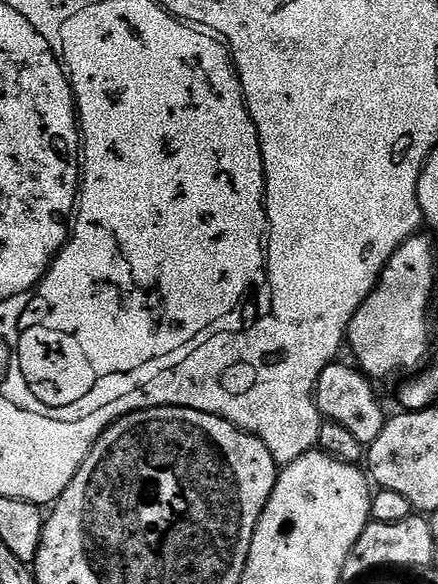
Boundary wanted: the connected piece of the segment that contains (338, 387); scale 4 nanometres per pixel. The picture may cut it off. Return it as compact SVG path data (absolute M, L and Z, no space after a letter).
M335 361L320 373L318 384L314 386L314 399L318 403L318 412L322 414L323 420L344 425L356 441L363 445L369 445L384 433L384 425L388 418L388 411L382 408L382 403L378 400L378 391L369 375L364 374L357 366Z

